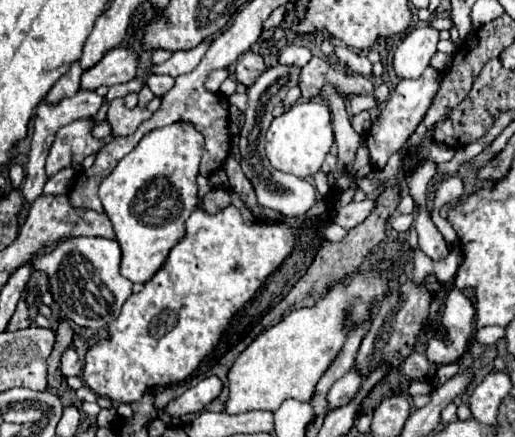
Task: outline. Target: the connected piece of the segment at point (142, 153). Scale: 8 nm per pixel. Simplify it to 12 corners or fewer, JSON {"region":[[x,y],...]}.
{"region":[[149,132],[101,182],[123,250],[145,284],[197,204],[203,136]]}

